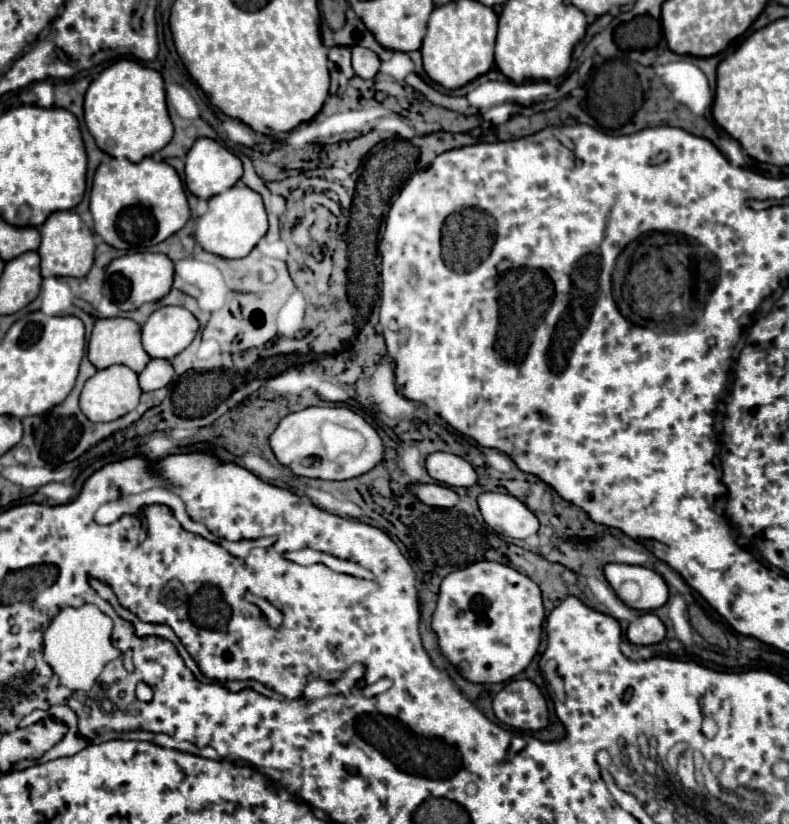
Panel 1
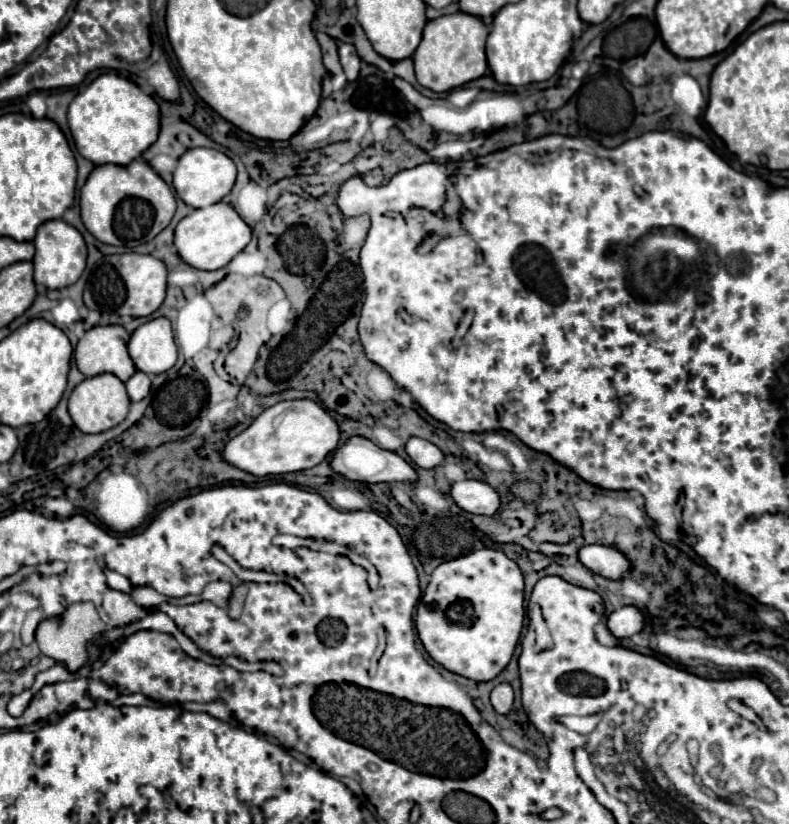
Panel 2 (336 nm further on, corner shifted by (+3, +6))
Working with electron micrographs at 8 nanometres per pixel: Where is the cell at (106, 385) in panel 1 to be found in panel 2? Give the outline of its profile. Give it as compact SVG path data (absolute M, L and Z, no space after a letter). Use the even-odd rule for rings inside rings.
M103 373L103 375L95 375L85 379L83 383L79 383L71 397L69 397L69 415L75 423L75 427L79 427L79 431L83 433L103 433L111 427L117 427L129 411L129 397L125 391L123 381L119 381L115 375L111 373Z

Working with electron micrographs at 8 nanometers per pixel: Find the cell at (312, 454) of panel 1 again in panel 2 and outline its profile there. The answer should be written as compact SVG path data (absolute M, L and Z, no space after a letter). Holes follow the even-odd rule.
M281 401L265 409L243 433L233 437L223 449L223 459L241 471L255 477L265 477L311 469L335 451L337 445L339 427L315 401Z

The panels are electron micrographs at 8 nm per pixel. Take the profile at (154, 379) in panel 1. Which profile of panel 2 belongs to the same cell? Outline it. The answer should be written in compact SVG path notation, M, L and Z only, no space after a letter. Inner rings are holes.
M137 371L129 381L125 381L125 387L131 401L141 401L151 393L151 379L149 375Z

